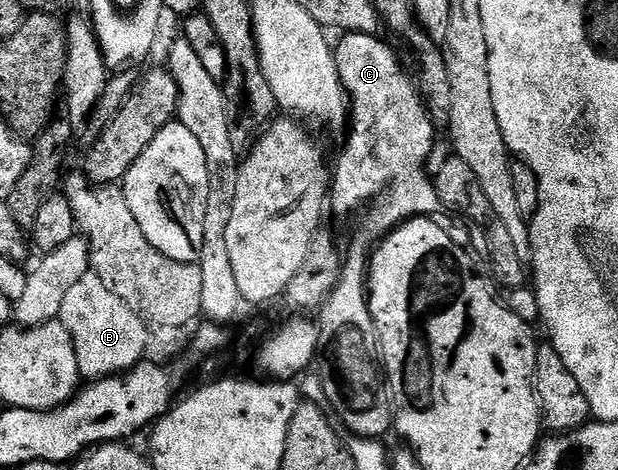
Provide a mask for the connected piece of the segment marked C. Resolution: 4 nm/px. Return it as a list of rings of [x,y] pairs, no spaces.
[[[351,31],[343,34],[332,50],[336,69],[340,73],[342,87],[348,100],[348,132],[350,136],[342,147],[342,156],[338,159],[338,168],[332,171],[332,211],[338,215],[350,215],[356,212],[368,199],[386,191],[382,199],[374,203],[362,232],[355,237],[349,251],[347,249],[338,284],[332,289],[328,300],[320,308],[320,354],[316,359],[316,370],[322,376],[324,393],[330,407],[338,410],[346,427],[358,437],[382,437],[392,427],[392,400],[390,386],[386,380],[385,364],[382,362],[378,333],[374,329],[374,318],[368,302],[368,282],[370,257],[376,246],[374,235],[381,236],[394,230],[400,223],[415,217],[434,217],[443,210],[438,194],[434,192],[434,180],[431,172],[426,172],[426,162],[434,151],[434,130],[436,124],[426,112],[418,84],[408,74],[401,58],[389,42],[381,43],[378,35],[365,35],[363,31]]]

